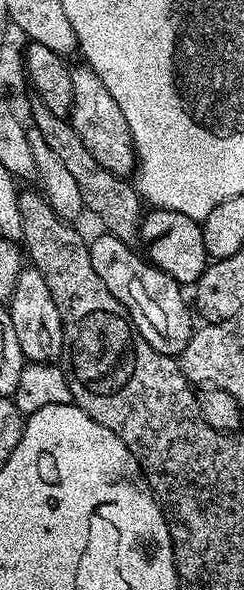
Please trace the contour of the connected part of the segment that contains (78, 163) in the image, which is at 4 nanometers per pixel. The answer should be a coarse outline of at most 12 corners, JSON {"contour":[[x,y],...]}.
{"contour":[[29,99],[31,126],[66,165],[85,208],[123,243],[140,238],[142,196],[102,169],[68,119]]}

